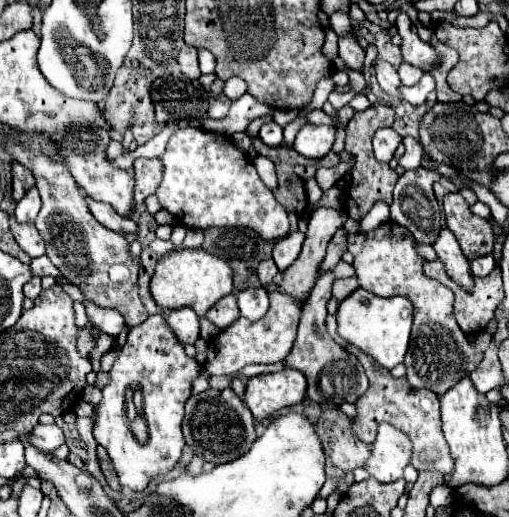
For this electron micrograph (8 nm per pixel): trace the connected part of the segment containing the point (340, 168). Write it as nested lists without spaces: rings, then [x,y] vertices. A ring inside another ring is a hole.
[[[351,156],[349,162],[339,162],[339,164],[333,166],[333,168],[319,168],[317,174],[315,174],[315,178],[319,180],[321,190],[327,192],[337,180],[341,180],[341,178],[353,168],[353,164],[355,164],[355,156]]]

